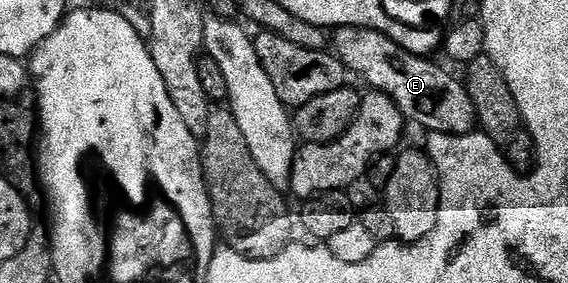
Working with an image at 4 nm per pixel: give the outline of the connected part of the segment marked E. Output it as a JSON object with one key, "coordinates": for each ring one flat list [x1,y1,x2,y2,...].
{"coordinates":[[363,28,335,29,330,44,353,77,361,76,369,89,389,96,405,121,413,120,418,127,425,128,425,133,467,136,477,127,476,111,467,87,461,81,459,84,446,69,431,64,431,59,410,54,390,37]]}

